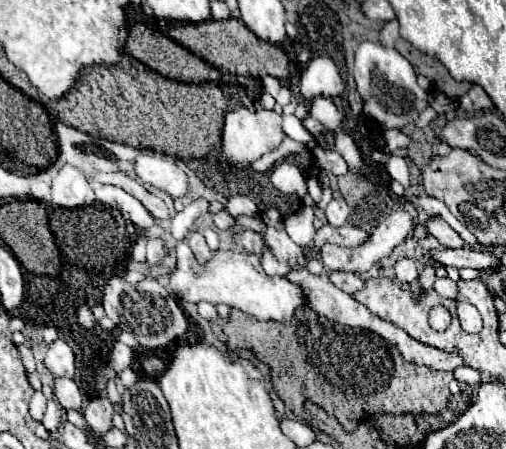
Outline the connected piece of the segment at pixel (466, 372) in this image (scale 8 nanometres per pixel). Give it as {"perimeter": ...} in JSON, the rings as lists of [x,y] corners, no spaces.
{"perimeter":[[[460,366],[460,368],[456,368],[456,370],[454,370],[454,378],[456,378],[458,382],[466,382],[466,384],[470,384],[470,386],[480,384],[480,372],[474,370],[474,368],[470,368],[470,366]]]}

